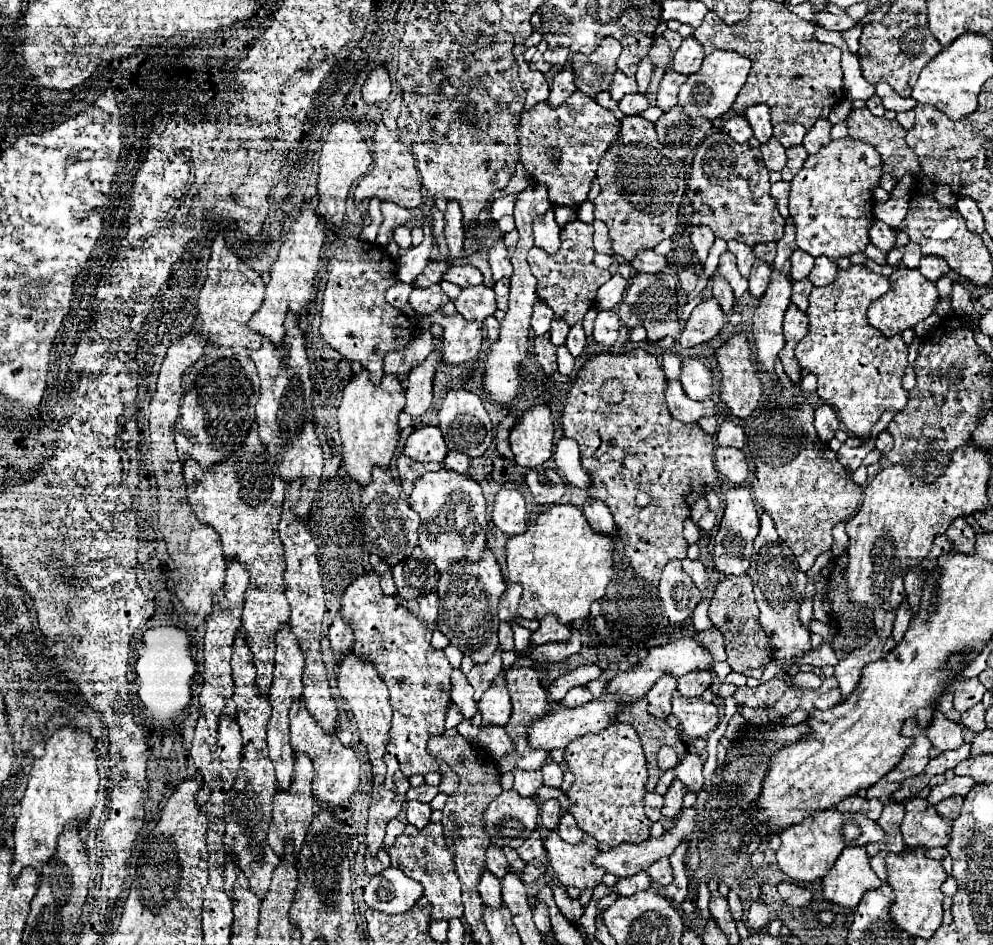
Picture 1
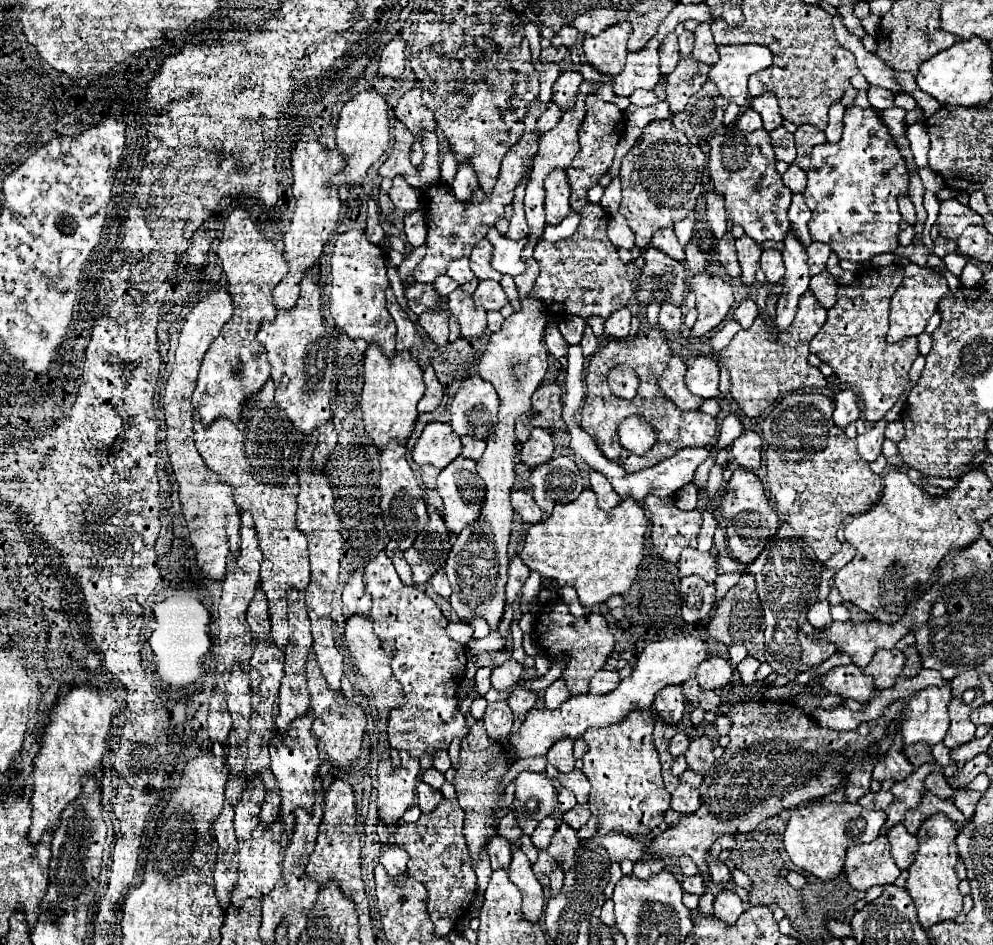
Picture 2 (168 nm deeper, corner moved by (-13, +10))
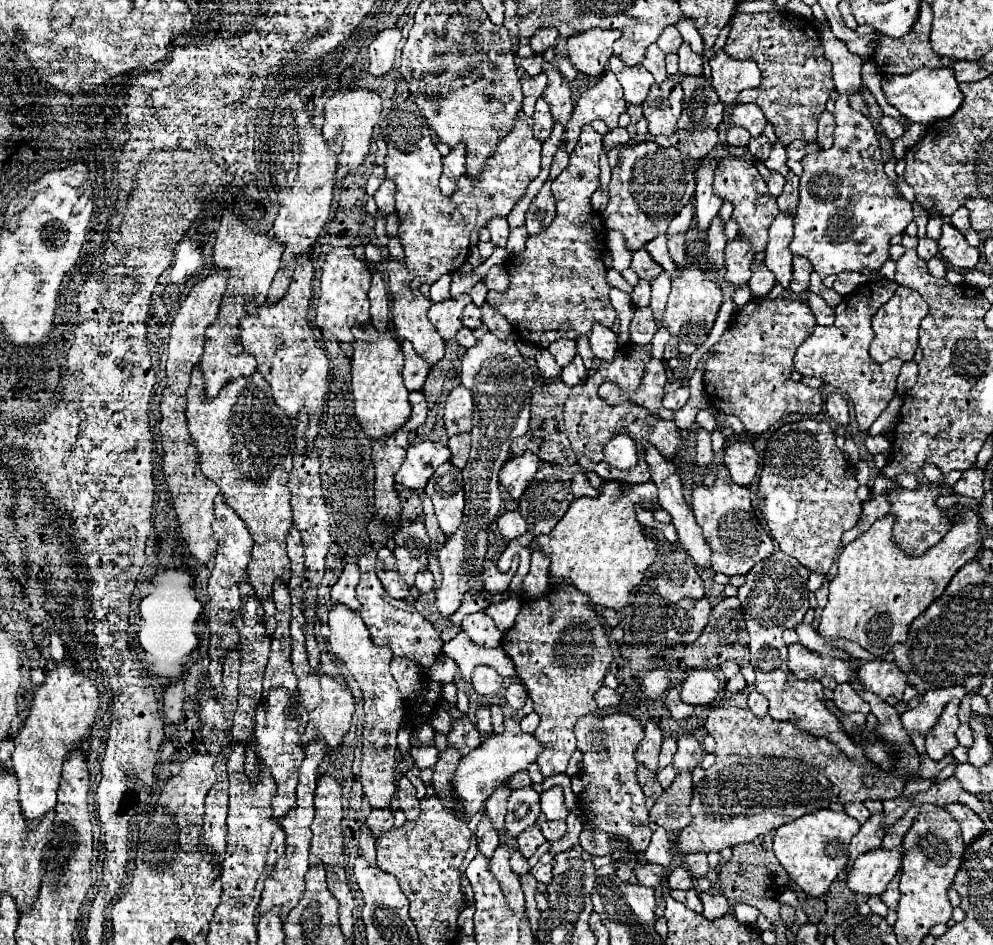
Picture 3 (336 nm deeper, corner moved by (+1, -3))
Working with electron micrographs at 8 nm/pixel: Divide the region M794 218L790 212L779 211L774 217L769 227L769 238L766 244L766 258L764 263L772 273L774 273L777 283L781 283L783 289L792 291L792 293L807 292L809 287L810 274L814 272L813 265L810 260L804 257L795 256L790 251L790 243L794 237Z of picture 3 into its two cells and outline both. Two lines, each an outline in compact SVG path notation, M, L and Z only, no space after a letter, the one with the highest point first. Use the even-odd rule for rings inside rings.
M779 211L769 227L764 263L774 273L777 283L788 290L792 281L793 255L790 243L794 237L794 218L790 212Z
M794 256L792 265L792 281L790 281L789 289L792 293L807 292L809 287L810 274L814 272L813 265L810 260L804 257Z

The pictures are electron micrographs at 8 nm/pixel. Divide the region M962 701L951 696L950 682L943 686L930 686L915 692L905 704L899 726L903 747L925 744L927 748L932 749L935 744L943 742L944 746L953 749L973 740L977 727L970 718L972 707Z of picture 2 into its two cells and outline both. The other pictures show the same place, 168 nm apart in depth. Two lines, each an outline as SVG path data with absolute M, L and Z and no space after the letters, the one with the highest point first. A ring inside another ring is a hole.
M950 682L915 692L905 704L899 726L903 747L925 744L932 749L935 744L943 742L950 724L947 707L950 700Z
M952 697L947 706L950 724L943 744L949 749L962 746L975 738L977 727L970 718L972 707L962 701L960 698Z

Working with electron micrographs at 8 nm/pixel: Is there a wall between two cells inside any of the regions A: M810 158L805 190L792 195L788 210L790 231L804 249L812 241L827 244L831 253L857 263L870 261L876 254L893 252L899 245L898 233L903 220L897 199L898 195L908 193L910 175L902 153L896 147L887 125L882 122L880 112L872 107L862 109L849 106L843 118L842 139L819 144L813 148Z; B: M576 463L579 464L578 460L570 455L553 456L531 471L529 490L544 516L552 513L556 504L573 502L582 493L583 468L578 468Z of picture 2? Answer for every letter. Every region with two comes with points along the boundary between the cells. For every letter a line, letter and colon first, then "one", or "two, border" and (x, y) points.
A: two, border (802, 193), (802, 197), (810, 211), (807, 227), (812, 240)
B: one

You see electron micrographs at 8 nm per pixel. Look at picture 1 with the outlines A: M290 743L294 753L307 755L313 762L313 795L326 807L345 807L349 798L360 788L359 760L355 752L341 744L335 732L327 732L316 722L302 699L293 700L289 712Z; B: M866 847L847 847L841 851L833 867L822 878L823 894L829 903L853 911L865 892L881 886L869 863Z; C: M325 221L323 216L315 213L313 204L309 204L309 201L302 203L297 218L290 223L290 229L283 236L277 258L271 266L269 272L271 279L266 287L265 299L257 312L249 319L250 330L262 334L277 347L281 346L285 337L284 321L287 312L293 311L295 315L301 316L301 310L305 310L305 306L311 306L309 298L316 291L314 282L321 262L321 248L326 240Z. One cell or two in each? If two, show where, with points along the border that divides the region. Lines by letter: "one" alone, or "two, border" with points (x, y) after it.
A: one
B: one
C: one

